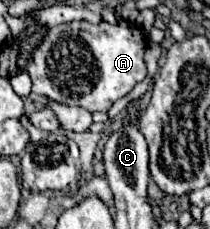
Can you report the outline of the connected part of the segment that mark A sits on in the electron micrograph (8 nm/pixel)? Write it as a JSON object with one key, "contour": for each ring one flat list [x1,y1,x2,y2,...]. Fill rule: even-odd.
{"contour":[[72,21,50,27,42,45,34,49,26,71,32,79,32,91,54,99,64,105,78,105,94,111,108,111,114,101,124,97,148,71,144,63,144,49,148,47,146,35,136,25,120,25,100,21,92,25,88,21]]}

